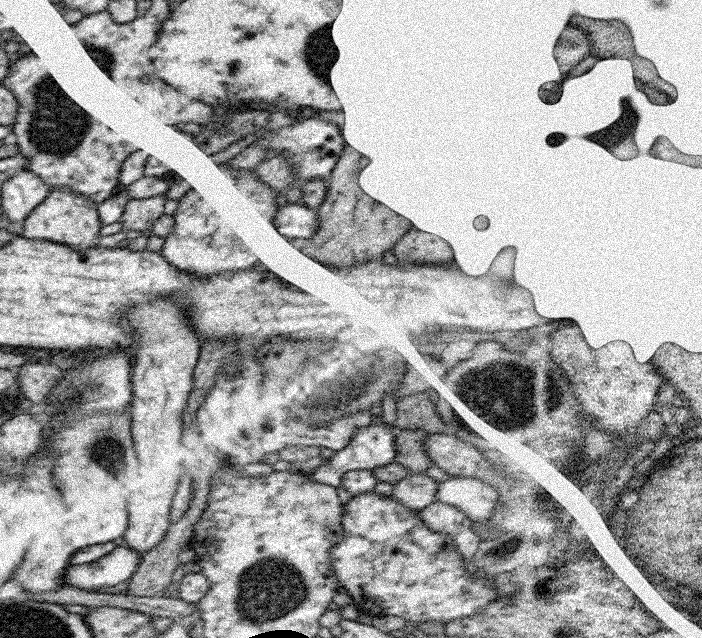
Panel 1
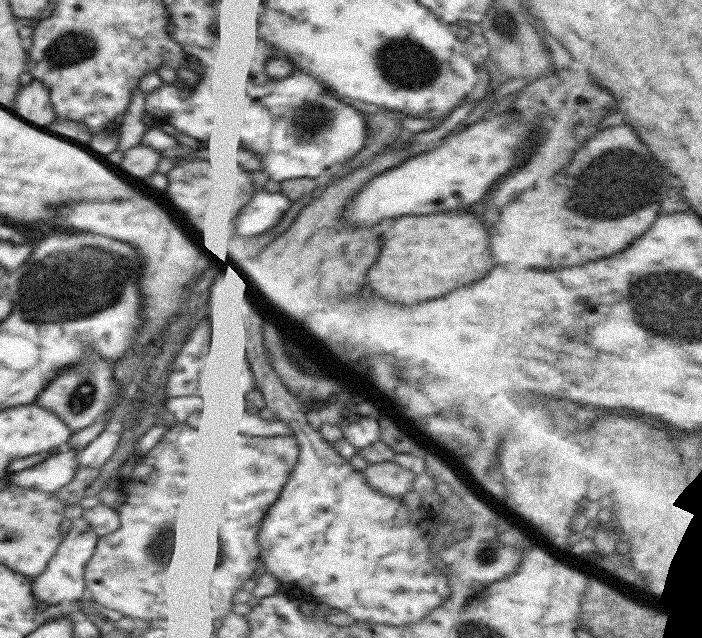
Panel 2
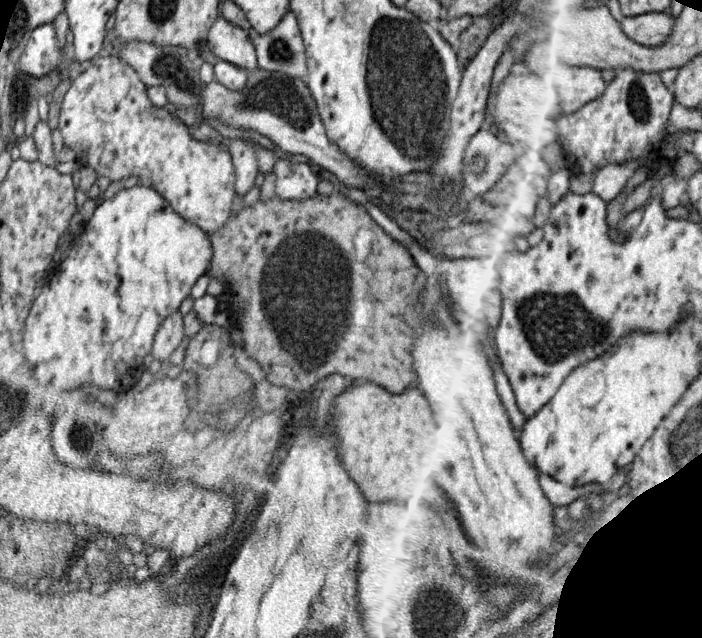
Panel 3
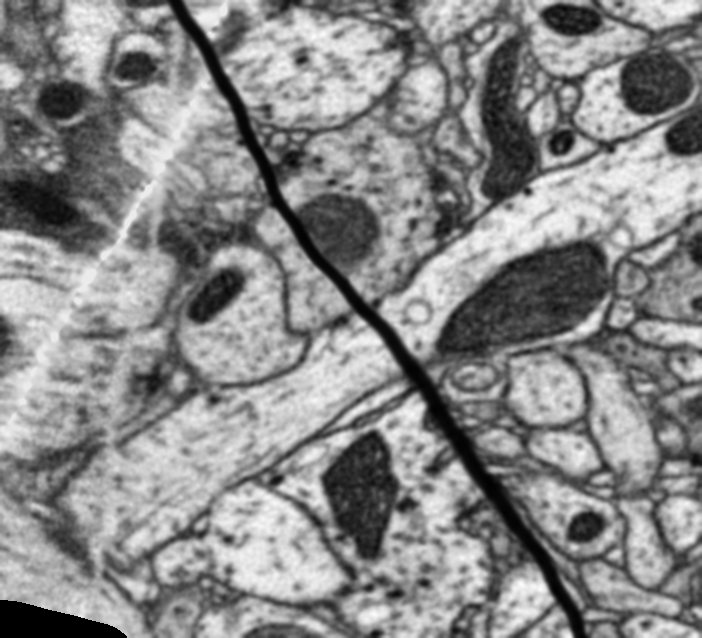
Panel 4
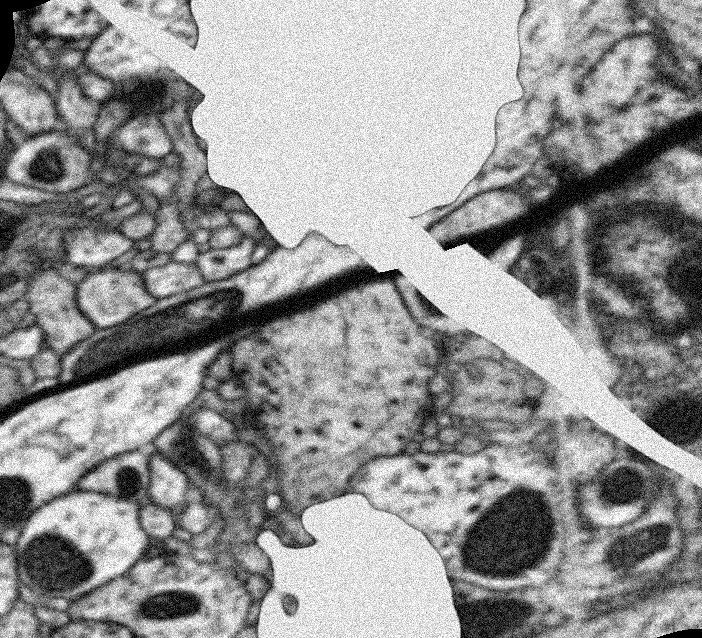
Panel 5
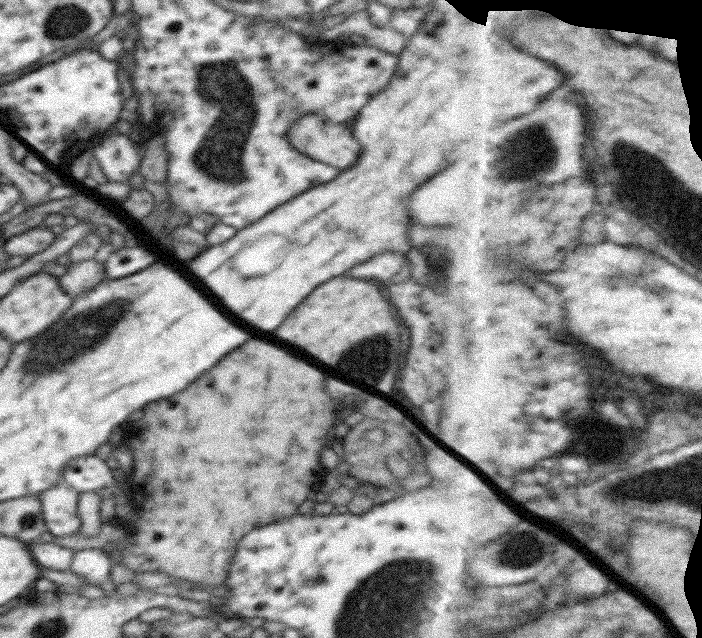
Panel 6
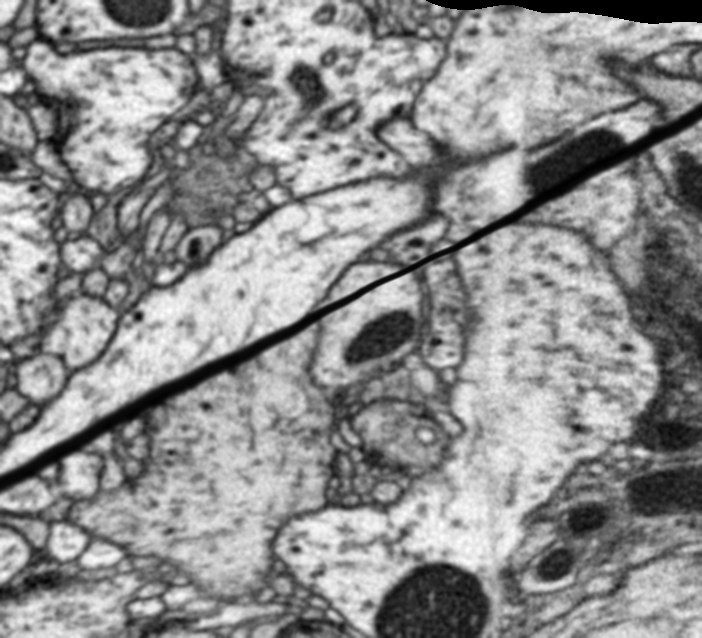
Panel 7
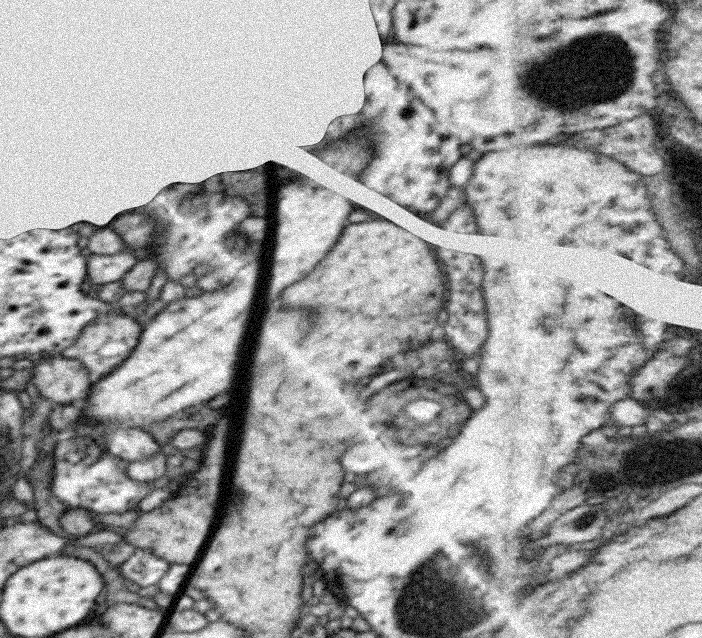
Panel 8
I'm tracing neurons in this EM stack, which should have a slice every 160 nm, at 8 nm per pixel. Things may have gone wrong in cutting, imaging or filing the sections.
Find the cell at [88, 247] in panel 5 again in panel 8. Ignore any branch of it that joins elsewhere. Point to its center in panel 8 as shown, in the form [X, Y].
[109, 268]

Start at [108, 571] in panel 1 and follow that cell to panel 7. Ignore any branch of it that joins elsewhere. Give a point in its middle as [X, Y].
[80, 475]

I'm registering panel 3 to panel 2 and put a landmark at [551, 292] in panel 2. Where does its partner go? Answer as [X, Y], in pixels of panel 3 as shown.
[339, 559]

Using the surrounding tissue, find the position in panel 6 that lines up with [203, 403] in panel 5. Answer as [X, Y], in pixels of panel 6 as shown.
[110, 460]

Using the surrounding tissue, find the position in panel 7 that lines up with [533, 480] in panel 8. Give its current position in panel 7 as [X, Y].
[514, 516]

